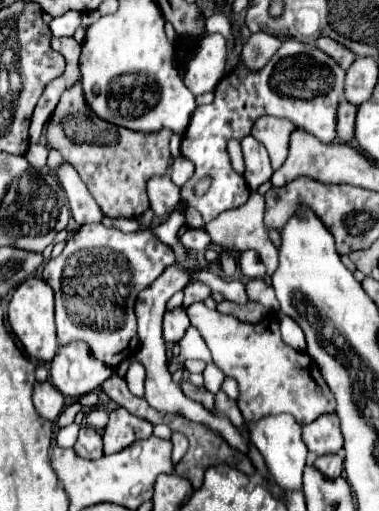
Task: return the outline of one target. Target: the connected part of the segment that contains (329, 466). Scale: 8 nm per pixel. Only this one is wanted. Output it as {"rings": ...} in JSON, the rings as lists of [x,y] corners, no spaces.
{"rings":[[[322,455],[322,457],[314,459],[314,467],[320,473],[324,473],[326,477],[334,479],[334,477],[340,477],[340,473],[344,469],[344,461],[340,455]]]}

